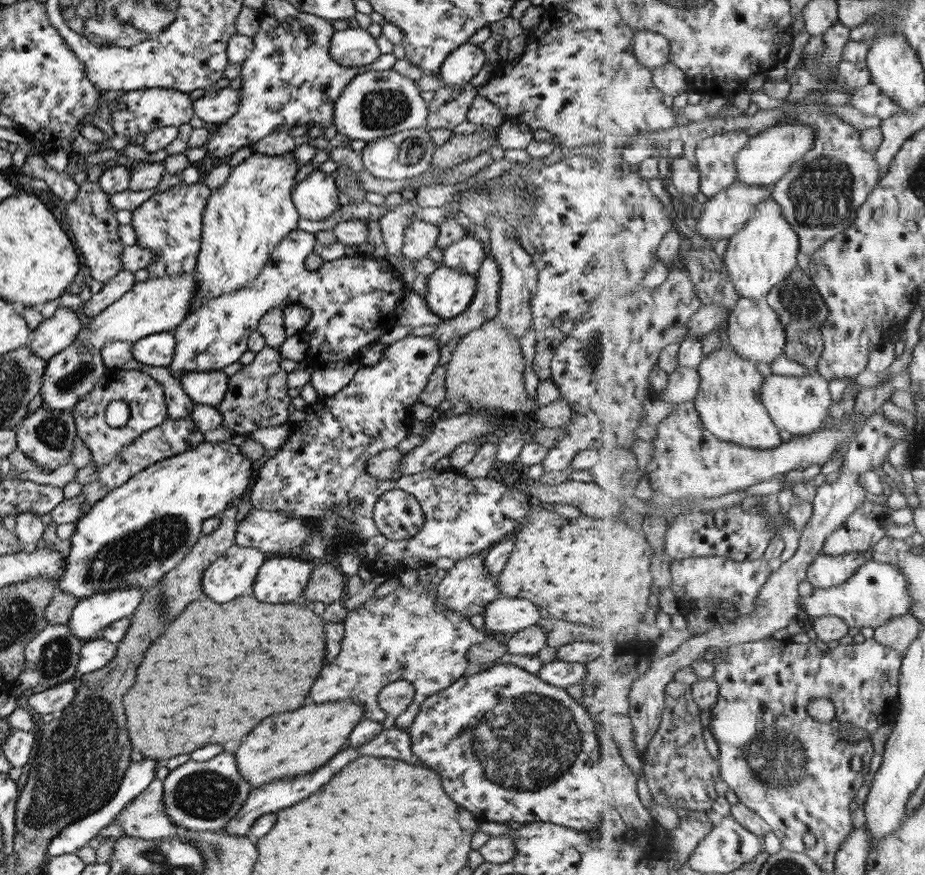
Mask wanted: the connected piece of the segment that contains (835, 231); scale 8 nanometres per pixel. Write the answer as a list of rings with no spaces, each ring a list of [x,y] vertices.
[[[807,102],[801,106],[783,108],[786,118],[780,118],[775,126],[783,124],[809,124],[815,130],[815,147],[811,149],[773,187],[772,198],[783,210],[783,217],[794,225],[800,238],[800,252],[813,255],[828,240],[845,232],[859,216],[859,208],[866,204],[871,191],[883,178],[875,152],[863,151],[863,132],[853,128],[847,120],[841,120],[829,112],[824,102]]]

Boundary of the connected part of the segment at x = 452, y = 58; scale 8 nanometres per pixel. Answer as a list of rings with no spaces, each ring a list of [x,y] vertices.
[[[471,43],[460,44],[447,53],[447,58],[439,66],[441,84],[447,87],[461,87],[468,84],[486,64],[483,51]]]

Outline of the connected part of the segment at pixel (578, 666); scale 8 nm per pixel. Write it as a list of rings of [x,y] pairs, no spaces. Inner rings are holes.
[[[551,661],[542,664],[536,676],[545,684],[564,689],[585,678],[585,665],[579,662]]]

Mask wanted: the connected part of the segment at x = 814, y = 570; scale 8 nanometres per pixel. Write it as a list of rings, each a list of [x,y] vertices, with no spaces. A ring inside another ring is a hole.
[[[858,551],[841,556],[827,556],[821,553],[809,566],[807,577],[814,589],[829,589],[845,584],[865,564],[865,554]]]

